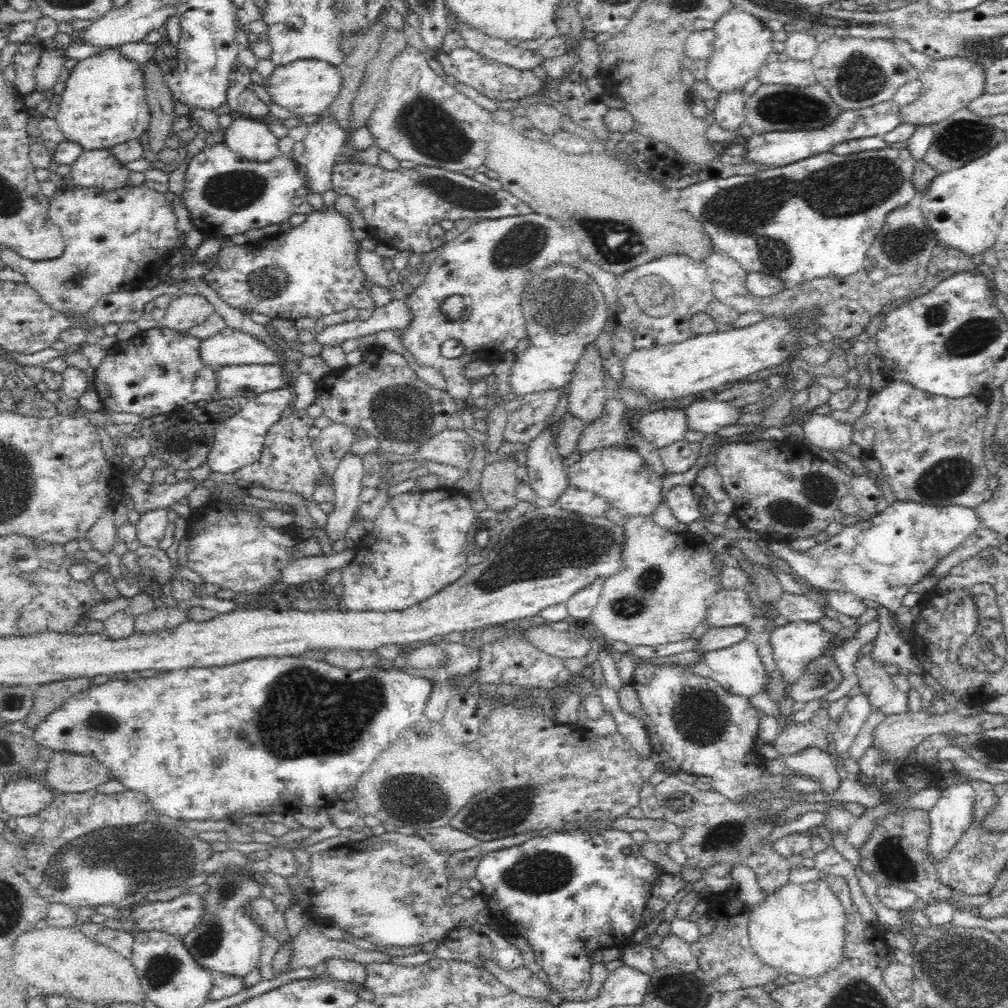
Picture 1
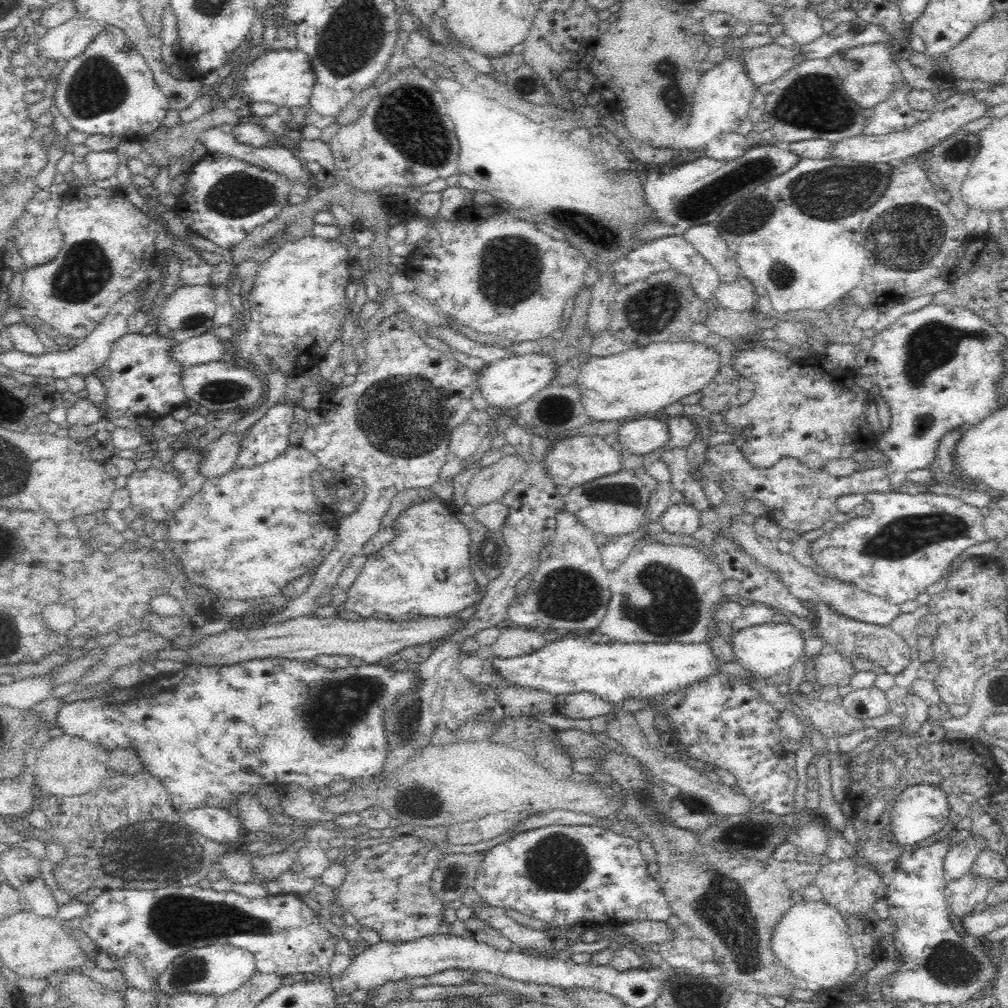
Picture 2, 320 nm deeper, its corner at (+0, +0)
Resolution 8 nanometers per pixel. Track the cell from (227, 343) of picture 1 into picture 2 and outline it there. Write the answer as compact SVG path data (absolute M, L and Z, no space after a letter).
M214 330L200 336L188 337L184 341L174 341L169 353L174 360L183 364L184 368L220 361L222 357L228 356L225 341L218 339Z

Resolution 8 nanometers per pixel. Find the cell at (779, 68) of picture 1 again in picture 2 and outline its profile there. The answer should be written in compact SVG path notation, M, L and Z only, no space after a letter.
M776 42L746 49L741 59L756 88L778 80L797 63L794 47L784 47Z

